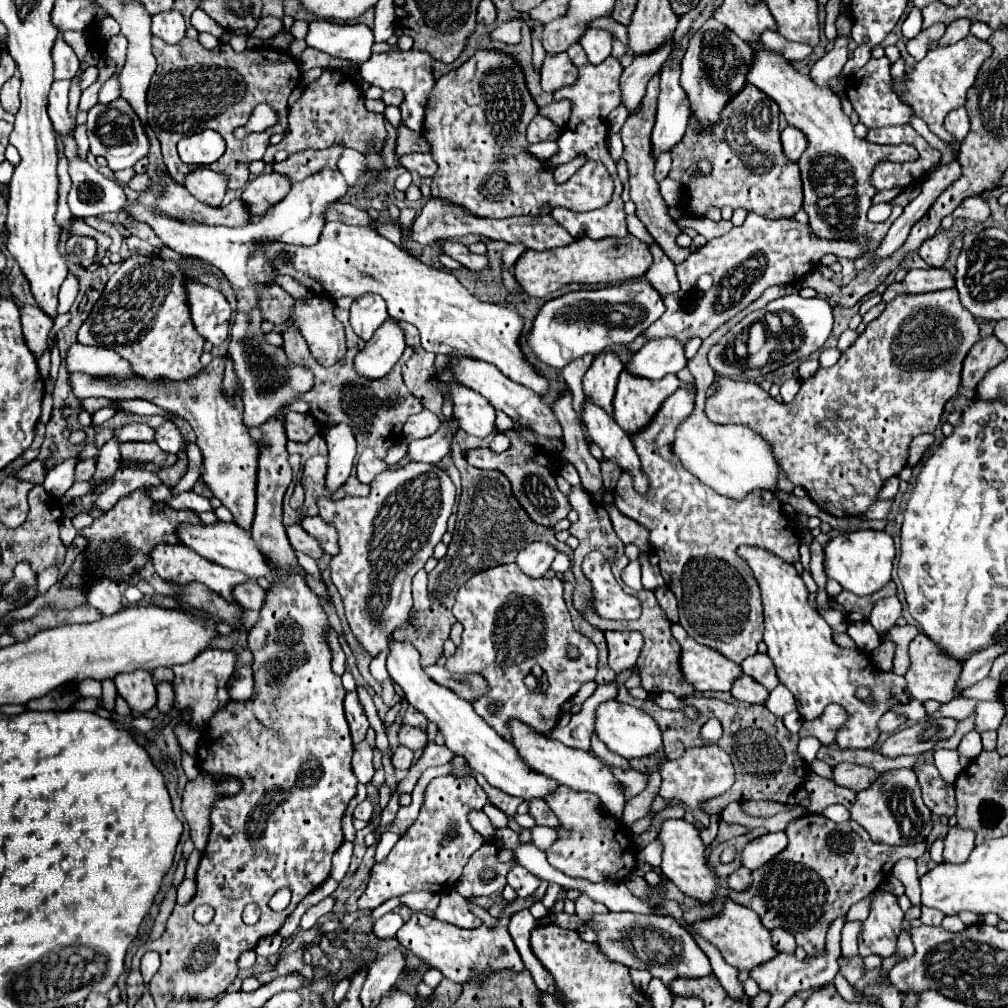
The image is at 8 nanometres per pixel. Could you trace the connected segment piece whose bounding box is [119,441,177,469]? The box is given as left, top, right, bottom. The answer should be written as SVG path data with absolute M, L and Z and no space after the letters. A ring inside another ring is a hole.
M121 443L119 451L123 457L131 457L131 459L139 459L139 461L151 461L155 465L159 465L161 469L167 469L171 465L175 465L177 455L173 453L165 453L161 451L161 447L157 447L157 443Z

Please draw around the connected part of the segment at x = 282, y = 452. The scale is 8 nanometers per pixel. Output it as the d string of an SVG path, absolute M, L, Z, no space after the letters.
M277 415L273 421L269 421L269 425L265 425L263 431L263 441L265 445L259 447L259 471L257 471L257 511L255 511L255 519L253 519L253 527L251 527L251 535L255 537L257 545L261 545L261 551L269 557L271 565L277 565L281 569L289 569L289 567L299 567L295 553L291 549L291 543L287 539L285 533L285 525L283 525L283 495L291 483L291 467L287 463L287 437L285 437L285 429L283 429L283 415Z

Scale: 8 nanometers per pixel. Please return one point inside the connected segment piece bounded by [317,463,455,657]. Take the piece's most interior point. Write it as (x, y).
(385, 538)

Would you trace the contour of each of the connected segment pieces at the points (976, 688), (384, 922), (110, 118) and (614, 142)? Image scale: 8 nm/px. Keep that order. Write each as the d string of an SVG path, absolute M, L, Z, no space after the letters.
M985 677L983 681L971 685L969 689L965 689L965 697L973 697L973 699L979 699L979 701L997 701L999 699L999 681L991 679L991 677Z
M387 913L375 923L373 933L377 937L381 937L381 939L391 939L391 937L395 937L395 933L401 929L403 923L405 921L403 921L403 917L399 913Z
M115 99L109 105L97 103L93 109L89 109L87 133L91 139L91 153L95 157L99 157L99 155L105 157L111 171L121 171L121 169L133 167L139 159L147 157L147 153L149 153L149 139L145 135L141 119L137 117L133 107L125 99Z
M619 133L608 136L607 147L613 161L617 163L620 160L624 149Z

